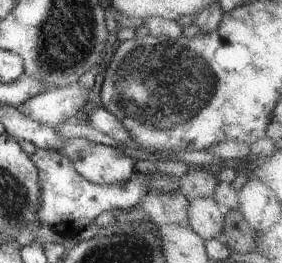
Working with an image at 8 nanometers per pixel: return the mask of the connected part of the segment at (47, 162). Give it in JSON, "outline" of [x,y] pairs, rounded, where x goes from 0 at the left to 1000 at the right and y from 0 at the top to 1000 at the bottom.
{"outline":[[[131,567],[106,597],[135,646],[142,779],[128,825],[149,856],[227,901],[280,890],[287,871],[337,840],[372,798],[461,802],[535,719],[532,658],[521,654],[482,646],[468,677],[426,719],[326,696],[294,677],[259,639],[252,612],[195,567]]]}

